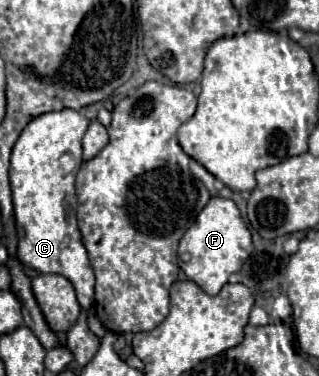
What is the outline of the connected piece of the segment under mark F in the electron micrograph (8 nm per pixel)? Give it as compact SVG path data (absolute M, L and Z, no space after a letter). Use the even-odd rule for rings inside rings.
M213 196L179 242L179 266L187 274L187 278L201 286L207 294L217 294L223 284L227 284L229 276L241 270L251 252L251 232L247 230L235 202L229 198Z

